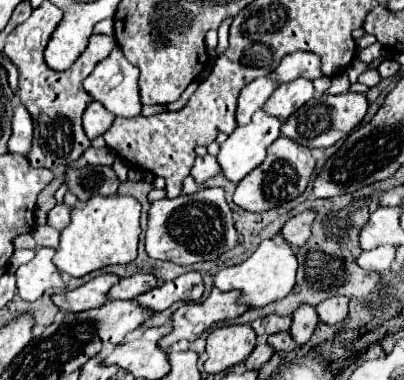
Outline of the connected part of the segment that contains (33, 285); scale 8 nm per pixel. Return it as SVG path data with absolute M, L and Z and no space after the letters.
M41 247L33 261L21 265L17 275L17 291L23 301L37 301L47 289L63 289L61 271L53 263L55 249Z

